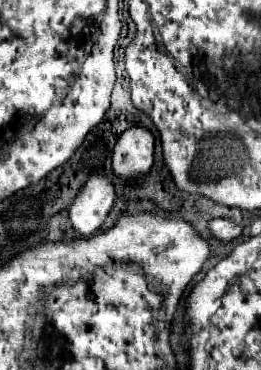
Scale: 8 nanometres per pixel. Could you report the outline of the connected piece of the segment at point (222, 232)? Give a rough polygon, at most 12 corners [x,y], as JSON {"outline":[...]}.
{"outline":[[212,219],[208,231],[226,243],[242,233],[242,227],[228,219]]}

